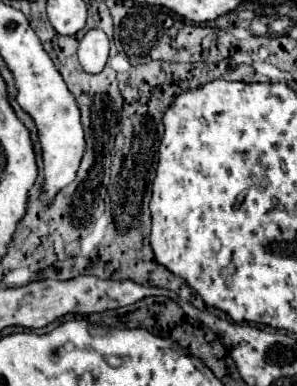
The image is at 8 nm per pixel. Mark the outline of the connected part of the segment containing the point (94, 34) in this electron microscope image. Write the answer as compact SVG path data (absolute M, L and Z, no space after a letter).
M91 29L83 35L77 51L79 63L85 73L99 73L105 69L109 57L109 39L101 29Z

